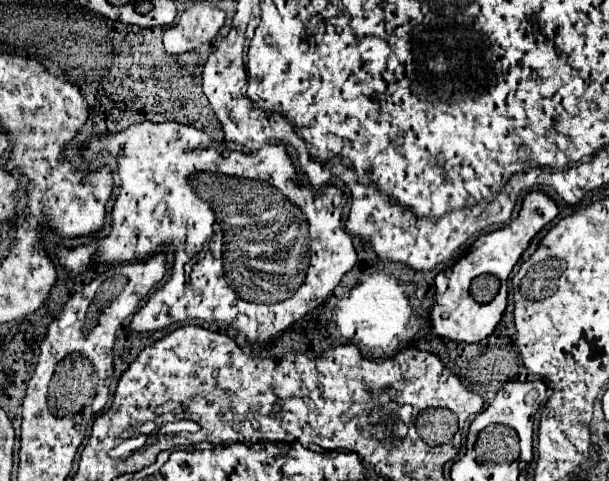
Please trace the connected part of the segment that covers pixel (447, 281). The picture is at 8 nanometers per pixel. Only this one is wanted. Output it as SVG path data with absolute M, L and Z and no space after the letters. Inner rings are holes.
M531 191L525 199L523 199L523 209L519 211L519 217L505 225L503 229L497 229L493 233L485 233L481 235L469 249L469 253L461 259L457 259L455 263L447 265L437 277L435 277L435 285L437 285L437 295L435 295L435 307L431 309L431 323L433 323L433 331L439 337L451 339L451 341L465 341L465 343L475 343L475 341L483 341L485 337L489 337L495 329L495 325L501 321L503 311L507 309L507 279L515 267L515 263L521 259L521 255L525 253L525 249L529 247L531 239L545 227L549 225L555 217L559 215L559 207L557 203L545 195L543 191ZM483 273L493 273L501 279L503 287L497 293L497 297L491 303L477 303L471 293L471 281L477 275Z

